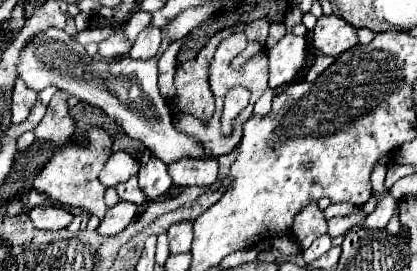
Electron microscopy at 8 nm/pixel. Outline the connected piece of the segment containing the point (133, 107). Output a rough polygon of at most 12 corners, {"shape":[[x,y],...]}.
{"shape":[[63,30],[25,44],[19,78],[101,108],[165,164],[205,156],[177,132],[157,58],[91,58]]}

